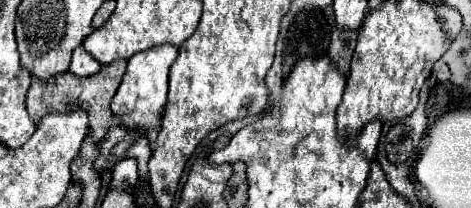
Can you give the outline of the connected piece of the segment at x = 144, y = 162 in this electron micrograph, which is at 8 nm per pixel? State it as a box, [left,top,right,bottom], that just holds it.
[125,137,151,180]

